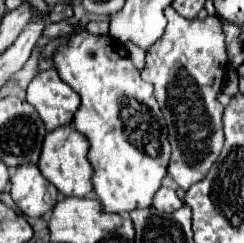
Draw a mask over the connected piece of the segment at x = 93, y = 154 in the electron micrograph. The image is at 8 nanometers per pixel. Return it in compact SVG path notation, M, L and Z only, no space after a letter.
M79 30L77 34L73 34L69 38L69 44L57 50L55 70L59 72L61 80L67 82L81 96L81 106L75 112L73 124L89 140L89 160L95 170L93 188L103 204L103 210L123 214L137 208L149 208L155 192L161 188L163 176L167 174L171 154L167 126L153 96L151 84L141 80L123 44L111 40L111 36L93 36L87 30Z

